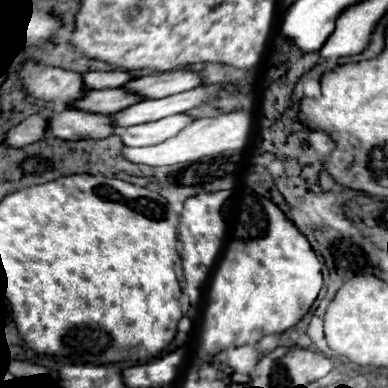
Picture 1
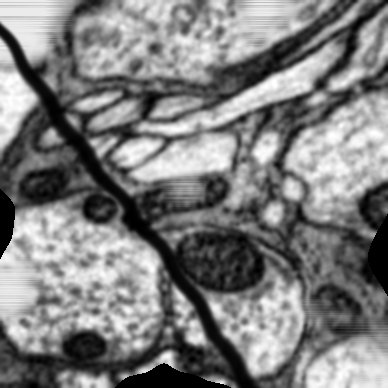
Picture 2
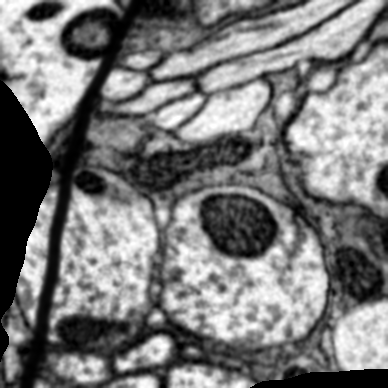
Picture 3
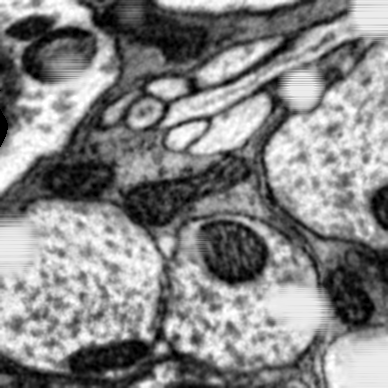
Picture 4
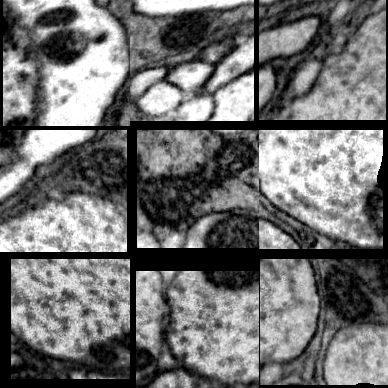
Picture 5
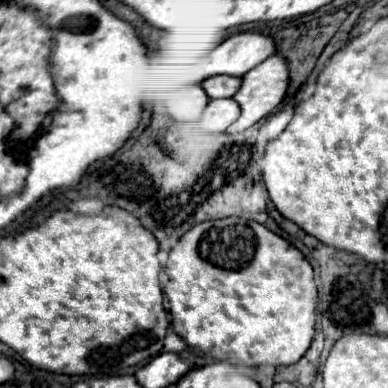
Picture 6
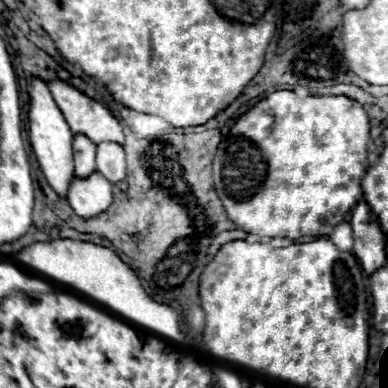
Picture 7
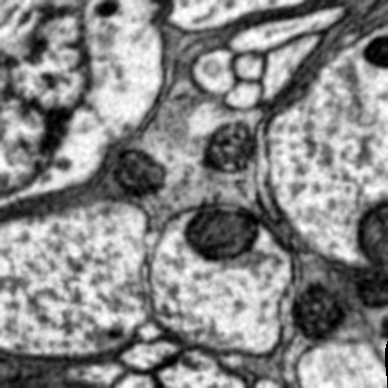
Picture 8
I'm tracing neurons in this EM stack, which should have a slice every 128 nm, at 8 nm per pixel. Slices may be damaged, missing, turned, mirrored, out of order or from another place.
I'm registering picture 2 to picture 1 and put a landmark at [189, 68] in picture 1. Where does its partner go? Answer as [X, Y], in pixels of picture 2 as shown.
[144, 94]

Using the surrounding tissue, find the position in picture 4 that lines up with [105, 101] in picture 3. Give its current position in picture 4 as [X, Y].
[104, 131]

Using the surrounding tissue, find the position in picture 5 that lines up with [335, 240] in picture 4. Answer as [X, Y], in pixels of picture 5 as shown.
[326, 232]

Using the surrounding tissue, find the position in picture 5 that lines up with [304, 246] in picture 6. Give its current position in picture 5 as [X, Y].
[294, 237]

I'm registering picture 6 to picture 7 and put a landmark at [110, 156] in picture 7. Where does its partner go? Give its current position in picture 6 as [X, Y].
[239, 107]

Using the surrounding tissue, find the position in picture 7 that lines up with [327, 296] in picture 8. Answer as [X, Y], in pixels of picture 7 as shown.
[307, 57]

